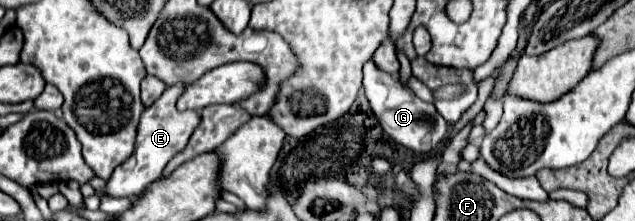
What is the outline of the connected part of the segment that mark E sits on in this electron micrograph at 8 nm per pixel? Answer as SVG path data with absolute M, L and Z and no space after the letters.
M177 82L175 86L169 86L153 106L145 108L145 114L141 114L141 122L139 122L135 150L129 160L125 160L121 166L113 170L111 178L107 180L105 194L129 196L129 198L143 194L149 188L149 184L161 178L161 170L167 166L167 162L187 146L191 134L201 124L201 116L195 110L179 112L175 108L175 102L183 94L183 90L185 90L185 82Z

